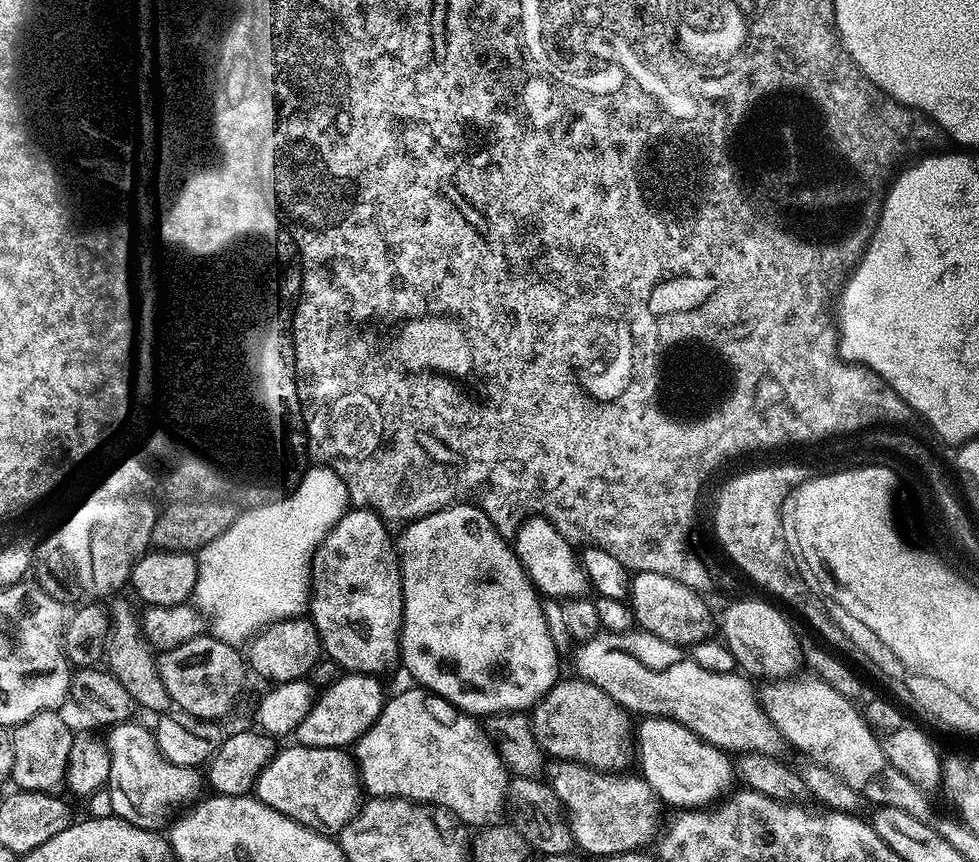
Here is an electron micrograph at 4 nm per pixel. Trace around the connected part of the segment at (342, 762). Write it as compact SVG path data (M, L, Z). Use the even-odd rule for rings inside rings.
M281 747L260 772L254 787L256 799L262 801L266 806L286 814L299 824L305 824L308 828L315 828L316 831L325 834L339 833L340 829L356 815L358 805L362 800L362 790L358 785L358 776L354 771L353 761L349 757L347 760L344 757L345 753L338 748L291 747Z

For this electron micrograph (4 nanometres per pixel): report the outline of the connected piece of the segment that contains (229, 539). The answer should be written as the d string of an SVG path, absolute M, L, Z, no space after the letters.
M317 466L315 470L308 474L314 478L316 474L316 494L306 494L310 492L306 486L300 488L300 492L296 492L296 496L292 496L292 500L284 500L284 504L276 504L276 508L264 508L264 512L257 510L252 506L252 516L244 515L244 520L240 520L240 524L236 524L236 528L232 528L232 532L228 532L228 536L220 536L220 540L210 542L205 548L195 553L196 557L196 590L194 593L194 603L197 608L203 612L210 621L211 635L217 639L235 646L247 645L248 641L256 635L257 632L263 630L267 624L273 624L279 620L290 620L299 617L301 613L307 609L308 598L310 595L310 581L312 579L312 559L318 550L320 543L326 538L326 534L330 534L330 530L334 530L334 526L339 520L350 511L350 501L348 498L348 487L346 482L342 482L342 478L338 478L338 474L333 468L327 466Z

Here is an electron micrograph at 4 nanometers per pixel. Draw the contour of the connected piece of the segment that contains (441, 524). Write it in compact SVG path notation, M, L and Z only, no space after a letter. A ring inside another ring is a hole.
M461 502L450 508L432 512L428 516L419 516L411 521L408 528L398 536L398 555L400 558L400 577L402 578L402 598L404 599L404 622L400 626L400 660L408 667L419 687L428 689L435 696L449 700L452 705L465 714L473 717L487 718L497 712L520 712L529 709L541 697L556 685L561 675L560 662L556 658L554 633L547 626L543 616L543 608L538 592L525 574L520 560L517 558L513 545L492 524L491 515L485 509L474 504Z

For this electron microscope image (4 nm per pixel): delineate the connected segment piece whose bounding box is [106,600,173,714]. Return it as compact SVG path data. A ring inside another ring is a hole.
M120 600L110 608L110 647L106 652L106 668L112 675L130 690L133 701L144 708L149 708L152 714L163 714L173 707L170 694L160 680L157 653L144 637L140 629L140 616L132 613L132 608L126 601Z

